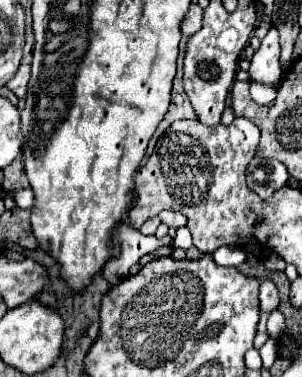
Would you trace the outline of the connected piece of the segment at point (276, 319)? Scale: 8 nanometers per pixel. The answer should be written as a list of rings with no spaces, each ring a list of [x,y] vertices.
[[[275,309],[271,315],[269,315],[269,321],[267,321],[267,333],[273,337],[273,339],[281,339],[281,333],[285,333],[285,317],[279,309]]]

